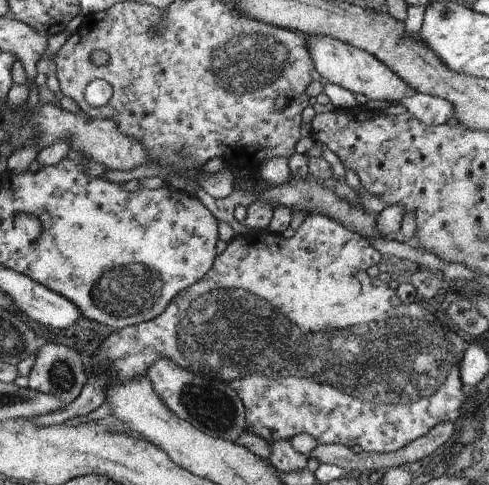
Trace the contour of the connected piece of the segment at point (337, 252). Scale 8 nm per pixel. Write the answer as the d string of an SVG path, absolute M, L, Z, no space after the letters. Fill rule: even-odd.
M313 214L306 216L299 228L295 230L289 239L269 230L250 231L246 234L237 234L228 243L222 254L215 255L213 264L205 272L203 278L195 284L180 290L173 300L165 306L163 314L155 316L152 320L139 322L131 326L125 326L119 330L113 330L99 348L95 348L88 356L93 366L99 366L99 372L109 370L119 380L133 380L137 376L147 376L147 368L167 358L179 368L195 374L195 376L217 379L224 382L237 393L244 408L244 421L247 433L253 433L267 442L275 440L287 440L295 434L305 432L311 435L319 445L340 444L351 448L359 446L365 452L387 453L401 449L418 437L426 434L429 429L440 422L454 423L460 415L461 404L466 400L465 387L459 378L459 362L463 356L466 342L461 340L442 316L429 314L424 308L415 302L403 304L386 282L377 277L367 275L367 268L377 264L378 251L369 245L366 240L359 238L357 234L345 230L337 222Z

